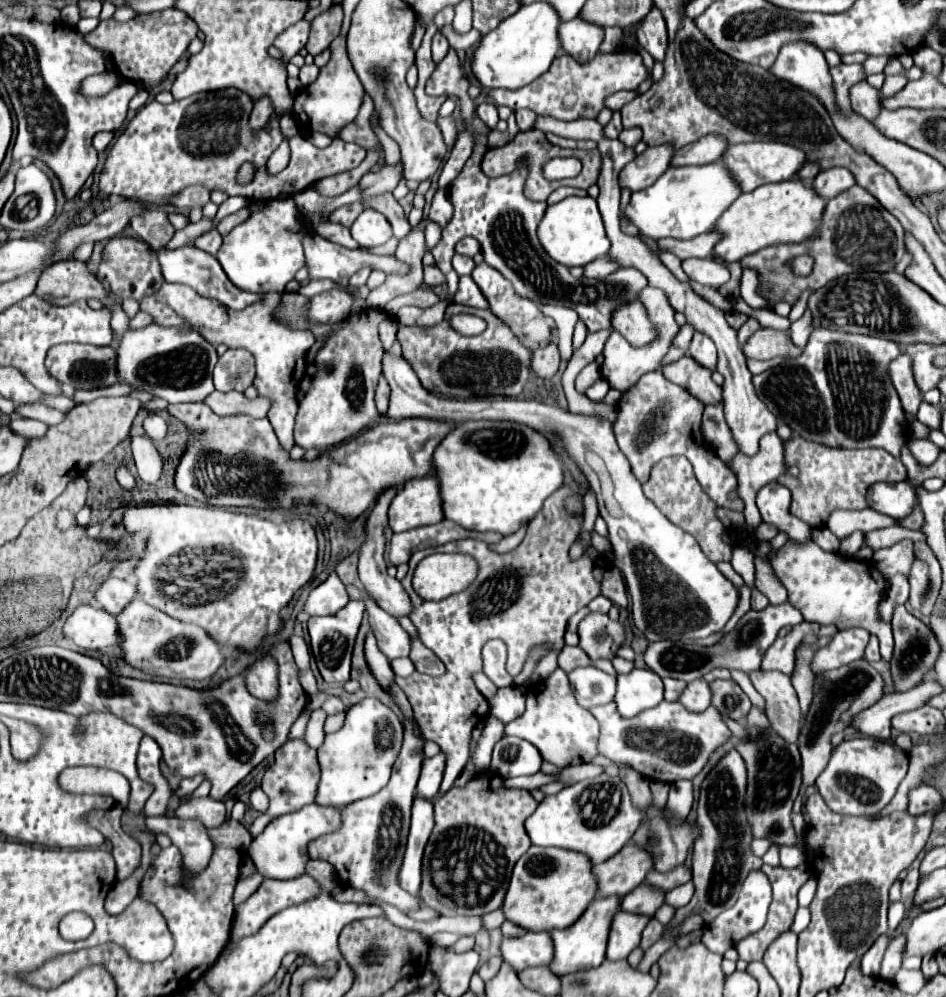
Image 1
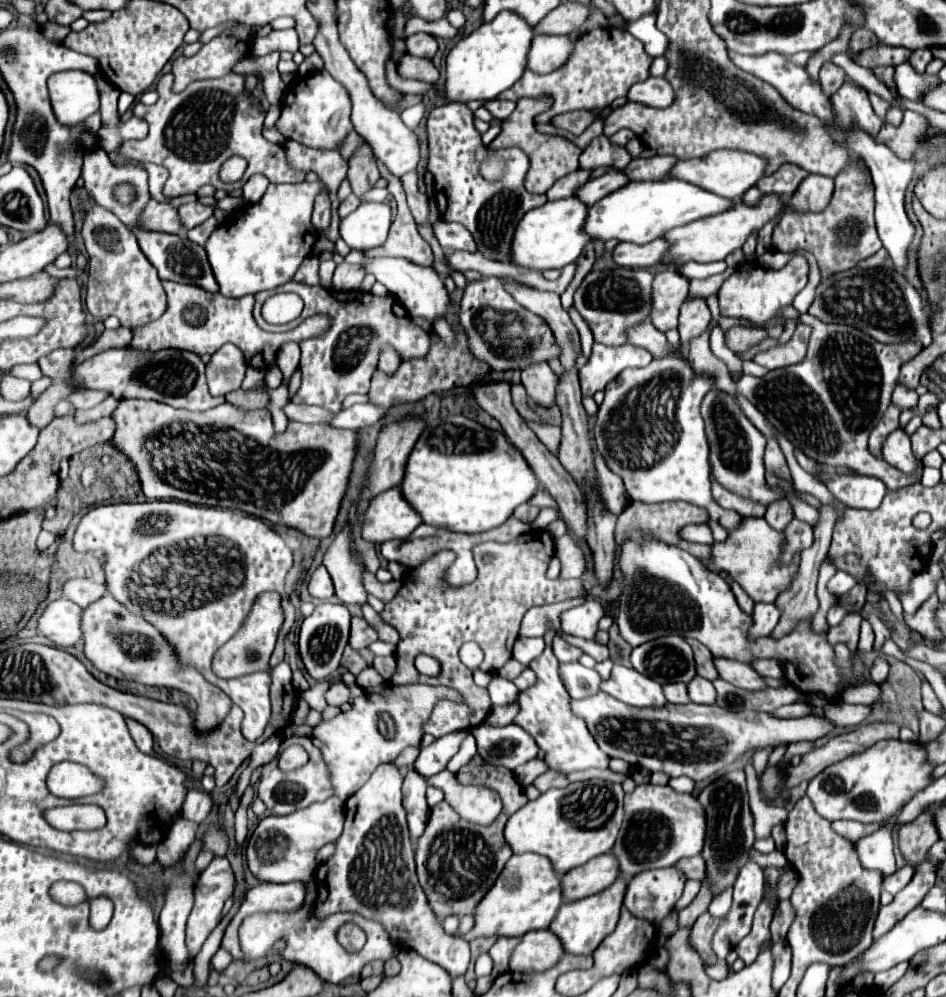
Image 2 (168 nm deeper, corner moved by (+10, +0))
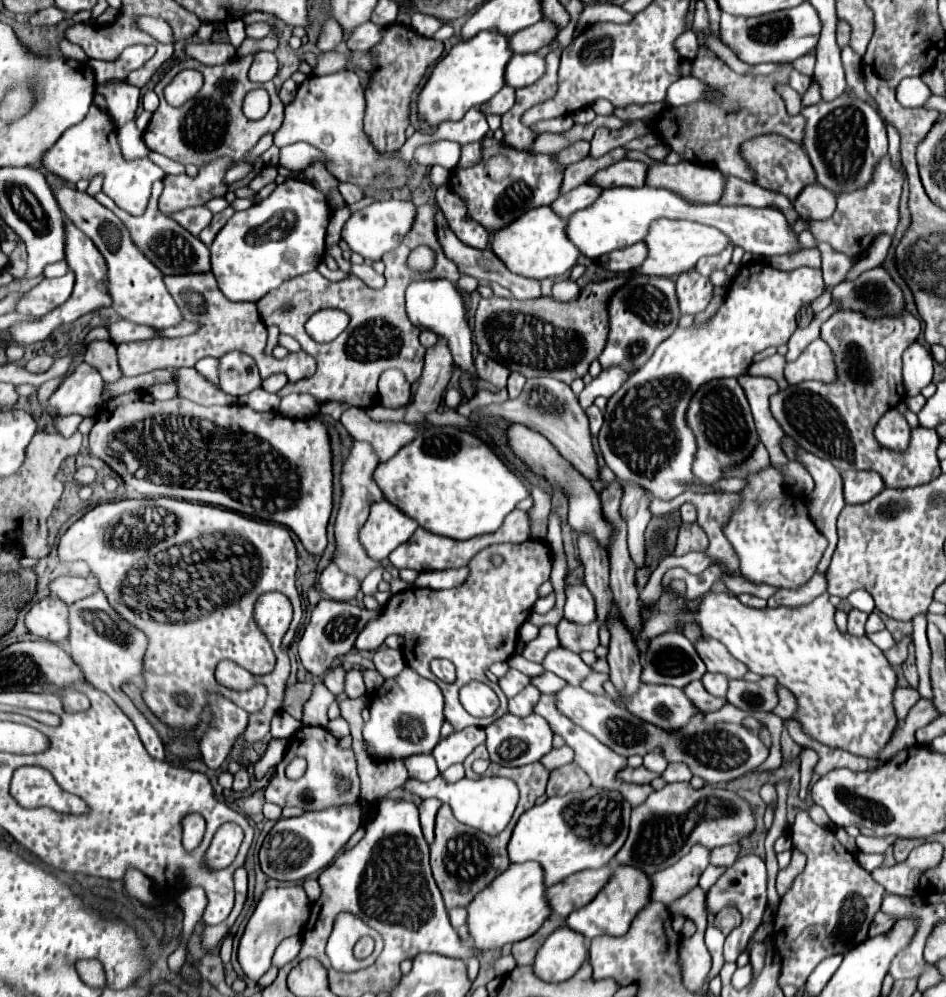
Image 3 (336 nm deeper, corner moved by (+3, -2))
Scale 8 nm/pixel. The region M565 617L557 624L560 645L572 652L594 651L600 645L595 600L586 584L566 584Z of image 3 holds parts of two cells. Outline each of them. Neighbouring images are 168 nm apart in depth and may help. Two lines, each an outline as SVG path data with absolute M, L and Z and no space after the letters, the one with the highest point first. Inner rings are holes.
M566 584L564 590L565 618L577 624L596 622L595 600L586 584Z
M564 617L557 624L560 645L572 652L594 651L600 645L599 626L597 621L577 624Z

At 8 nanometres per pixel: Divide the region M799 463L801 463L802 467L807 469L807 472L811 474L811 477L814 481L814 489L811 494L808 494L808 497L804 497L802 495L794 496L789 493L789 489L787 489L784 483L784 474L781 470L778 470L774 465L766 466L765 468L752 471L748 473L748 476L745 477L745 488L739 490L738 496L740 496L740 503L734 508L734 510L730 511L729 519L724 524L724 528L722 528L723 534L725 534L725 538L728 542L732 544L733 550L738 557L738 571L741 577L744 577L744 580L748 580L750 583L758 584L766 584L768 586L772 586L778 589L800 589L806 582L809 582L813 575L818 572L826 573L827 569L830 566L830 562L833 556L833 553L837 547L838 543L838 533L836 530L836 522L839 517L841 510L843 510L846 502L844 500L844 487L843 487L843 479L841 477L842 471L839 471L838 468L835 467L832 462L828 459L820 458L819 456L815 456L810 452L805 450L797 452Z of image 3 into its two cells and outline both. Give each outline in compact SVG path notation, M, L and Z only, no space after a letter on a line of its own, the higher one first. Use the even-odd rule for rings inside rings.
M805 450L798 451L797 455L797 461L801 463L802 467L807 469L807 472L811 474L814 481L813 492L808 494L807 497L808 512L809 517L813 519L813 523L815 523L817 530L819 530L822 536L825 536L826 541L828 541L827 549L825 549L825 553L821 557L819 565L817 566L818 572L826 573L838 543L836 522L841 510L843 510L846 505L844 500L843 479L841 477L842 471L839 471L838 468L836 468L828 459L820 458L819 456L815 456Z
M774 465L748 473L745 488L739 490L740 503L730 511L729 519L722 528L728 542L738 557L738 571L750 583L766 584L778 589L800 589L817 573L819 561L827 549L828 541L815 527L809 517L807 498L789 493L784 483L784 474Z

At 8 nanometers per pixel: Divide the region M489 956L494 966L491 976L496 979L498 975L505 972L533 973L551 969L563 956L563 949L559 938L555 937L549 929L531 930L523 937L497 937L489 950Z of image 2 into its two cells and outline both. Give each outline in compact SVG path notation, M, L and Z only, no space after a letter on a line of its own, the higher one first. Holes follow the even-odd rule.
M549 929L531 930L511 951L509 972L533 973L551 969L563 956L562 945Z
M499 936L495 939L494 945L489 950L489 956L493 961L491 976L496 979L500 974L509 972L509 958L511 951L520 943L521 937Z

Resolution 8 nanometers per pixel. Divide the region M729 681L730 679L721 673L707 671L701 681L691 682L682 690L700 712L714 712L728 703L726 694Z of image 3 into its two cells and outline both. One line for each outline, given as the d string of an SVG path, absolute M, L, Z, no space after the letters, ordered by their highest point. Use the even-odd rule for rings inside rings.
M709 671L701 678L701 683L706 690L715 697L726 697L730 679L721 673L711 673Z
M700 680L687 684L682 690L702 713L717 711L728 703L726 697L721 698L711 695Z

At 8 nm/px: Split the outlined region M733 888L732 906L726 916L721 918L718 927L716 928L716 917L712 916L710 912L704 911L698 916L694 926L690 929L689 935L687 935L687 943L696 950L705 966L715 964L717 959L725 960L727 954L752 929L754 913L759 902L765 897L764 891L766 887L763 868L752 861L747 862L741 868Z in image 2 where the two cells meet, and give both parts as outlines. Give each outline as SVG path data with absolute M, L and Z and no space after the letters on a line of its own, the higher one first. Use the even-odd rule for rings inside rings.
M747 862L734 883L732 906L721 918L711 939L711 950L717 959L725 960L753 926L753 917L759 902L765 897L763 868L754 862Z
M710 912L698 916L694 926L687 935L687 943L692 946L698 953L705 966L715 964L717 962L716 954L711 950L712 935L716 930L716 917Z

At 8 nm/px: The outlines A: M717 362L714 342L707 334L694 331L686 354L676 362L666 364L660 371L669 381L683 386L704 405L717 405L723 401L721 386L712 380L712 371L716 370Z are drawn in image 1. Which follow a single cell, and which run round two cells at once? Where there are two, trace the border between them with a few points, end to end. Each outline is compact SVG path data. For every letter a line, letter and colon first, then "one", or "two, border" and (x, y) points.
A: two, border (686, 352), (699, 362), (711, 371)

